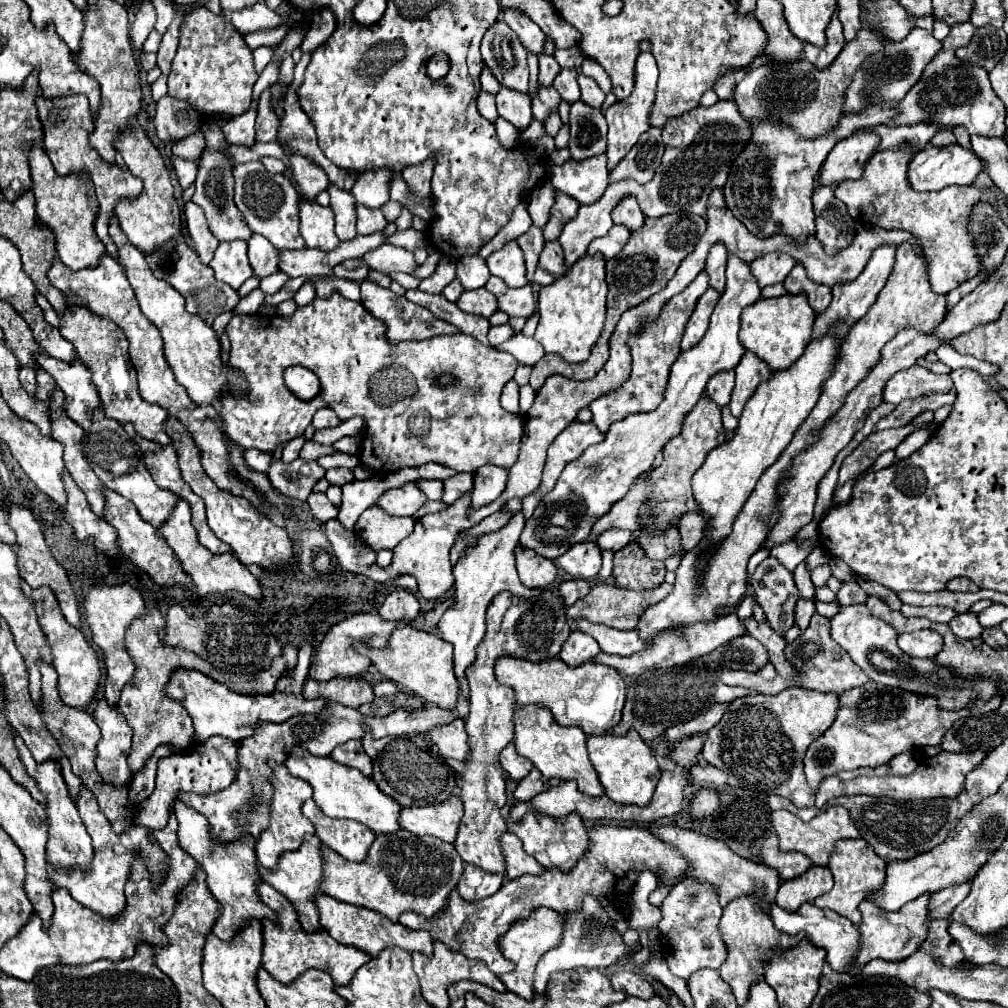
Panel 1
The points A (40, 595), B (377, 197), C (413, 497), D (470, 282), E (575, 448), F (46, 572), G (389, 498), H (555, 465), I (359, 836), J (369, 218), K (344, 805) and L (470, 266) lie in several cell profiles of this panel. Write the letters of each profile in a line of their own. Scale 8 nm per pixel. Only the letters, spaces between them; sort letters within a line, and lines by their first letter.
A
B
C G
D L
E H
F
I
J
K

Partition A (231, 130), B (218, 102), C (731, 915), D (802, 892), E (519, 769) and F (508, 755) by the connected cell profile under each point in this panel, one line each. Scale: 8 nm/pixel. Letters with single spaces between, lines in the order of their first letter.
A
B
C
D
E F

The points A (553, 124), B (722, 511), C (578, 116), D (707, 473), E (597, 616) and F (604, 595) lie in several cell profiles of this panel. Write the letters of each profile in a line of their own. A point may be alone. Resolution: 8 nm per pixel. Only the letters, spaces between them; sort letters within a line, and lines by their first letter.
A
B D
C
E F

